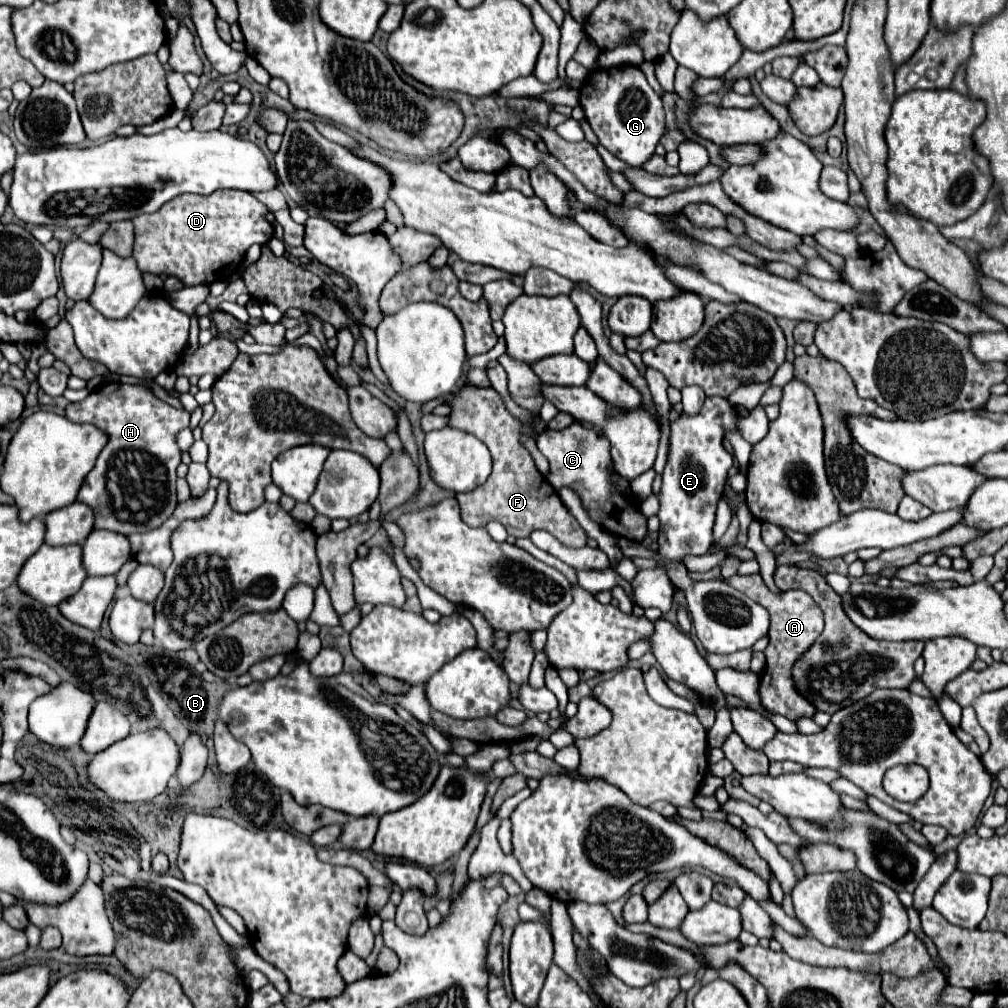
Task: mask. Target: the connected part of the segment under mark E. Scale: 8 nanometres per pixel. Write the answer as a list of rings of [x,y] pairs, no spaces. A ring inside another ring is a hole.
[[[707,397],[695,417],[681,413],[671,421],[669,455],[659,491],[659,553],[663,559],[681,561],[685,555],[705,555],[713,543],[713,523],[719,499],[725,493],[727,473],[733,465],[733,455],[725,451],[723,437],[727,431],[739,431],[745,439],[761,439],[767,433],[769,419],[763,407],[755,407],[747,417],[737,417],[735,405],[725,397]]]

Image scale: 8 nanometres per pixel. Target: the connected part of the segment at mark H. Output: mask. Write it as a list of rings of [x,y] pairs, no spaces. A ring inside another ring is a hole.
[[[107,381],[97,391],[79,403],[69,403],[67,419],[75,423],[93,423],[95,427],[109,433],[109,445],[99,453],[97,465],[87,475],[77,495],[77,501],[89,505],[95,513],[95,529],[109,529],[123,535],[143,533],[157,529],[165,519],[171,517],[173,509],[177,507],[175,495],[175,469],[181,463],[181,449],[177,447],[177,433],[189,427],[189,413],[185,409],[175,409],[155,397],[149,389],[141,385],[127,385],[119,381]]]

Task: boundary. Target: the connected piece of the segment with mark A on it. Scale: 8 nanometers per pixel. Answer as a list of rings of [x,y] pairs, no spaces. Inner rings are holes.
[[[733,575],[727,583],[733,585],[735,589],[739,589],[741,593],[745,593],[749,599],[763,605],[771,615],[769,645],[763,651],[767,661],[765,661],[765,671],[759,679],[761,705],[769,713],[783,715],[791,721],[797,721],[801,717],[813,717],[817,709],[813,709],[813,705],[809,705],[809,701],[805,701],[805,697],[801,697],[801,693],[797,693],[797,689],[793,685],[791,669],[797,663],[797,659],[801,659],[801,655],[821,635],[821,631],[823,631],[823,613],[821,613],[821,609],[817,607],[817,603],[805,591],[785,591],[785,593],[769,591],[767,585],[763,583],[761,575],[749,575],[749,577]]]

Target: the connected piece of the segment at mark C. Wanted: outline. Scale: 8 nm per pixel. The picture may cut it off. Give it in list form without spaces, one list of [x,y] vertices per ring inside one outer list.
[[[575,421],[573,425],[561,431],[545,429],[537,437],[537,447],[549,461],[551,471],[547,475],[547,481],[553,485],[555,491],[565,485],[573,487],[581,495],[589,517],[599,523],[605,531],[631,541],[643,541],[643,537],[647,535],[647,519],[639,513],[639,503],[635,503],[635,499],[627,499],[613,485],[607,471],[607,465],[611,463],[611,453],[609,441],[605,437],[599,437],[595,431],[589,431]]]

